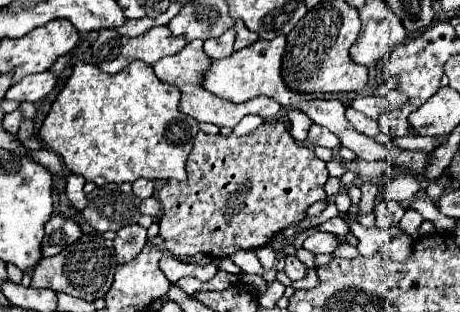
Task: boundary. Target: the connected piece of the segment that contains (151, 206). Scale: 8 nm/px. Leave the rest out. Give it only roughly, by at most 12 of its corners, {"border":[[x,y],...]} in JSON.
{"border":[[155,197],[141,201],[141,213],[157,217],[161,205]]}

